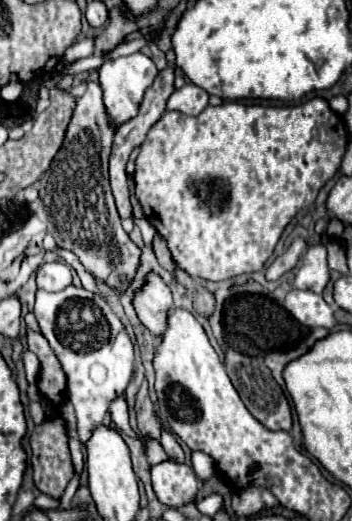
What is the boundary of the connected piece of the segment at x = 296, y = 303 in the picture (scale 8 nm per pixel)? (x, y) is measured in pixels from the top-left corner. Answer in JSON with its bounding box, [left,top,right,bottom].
[285,289,335,329]

